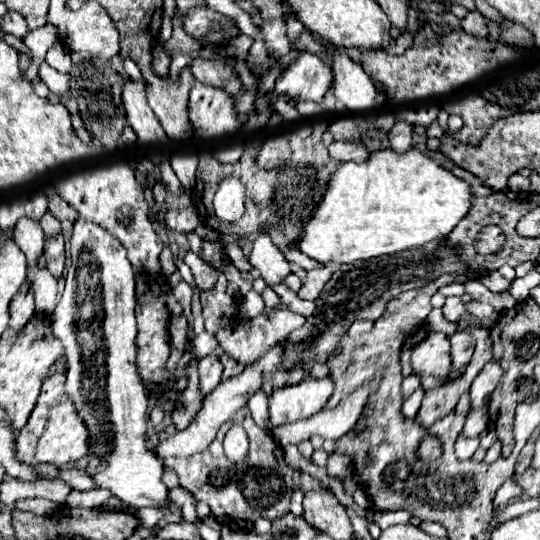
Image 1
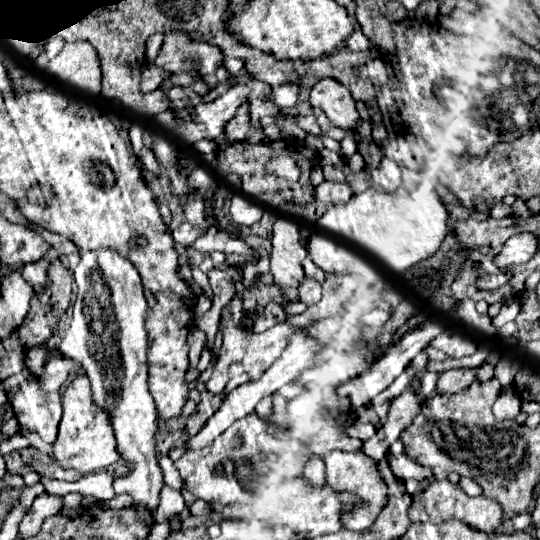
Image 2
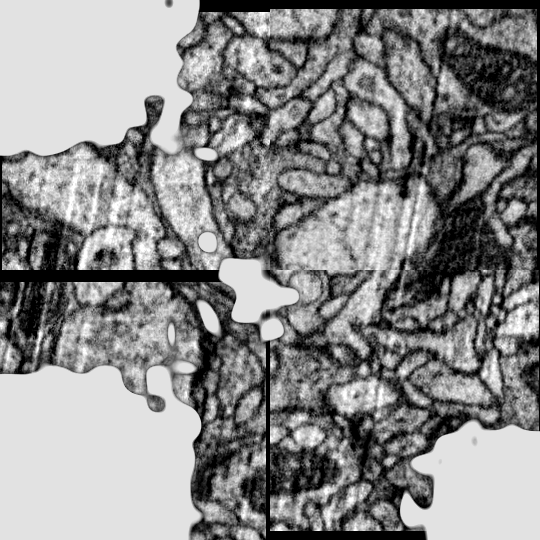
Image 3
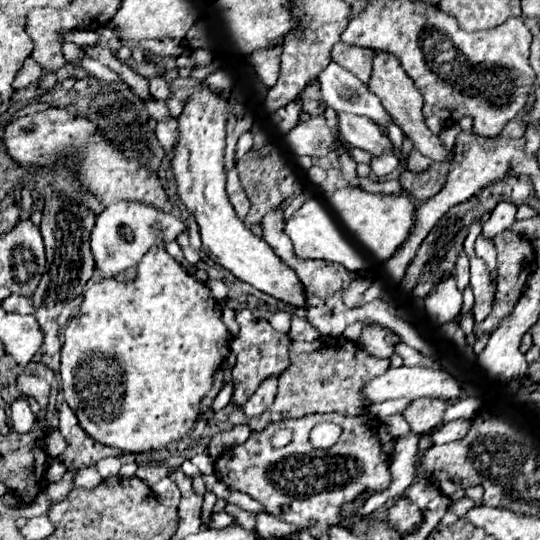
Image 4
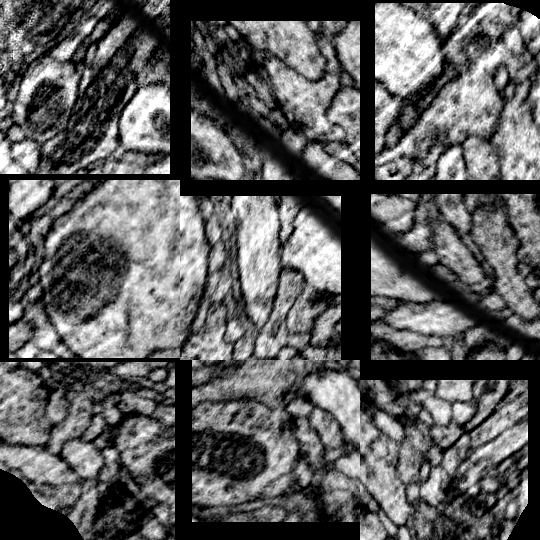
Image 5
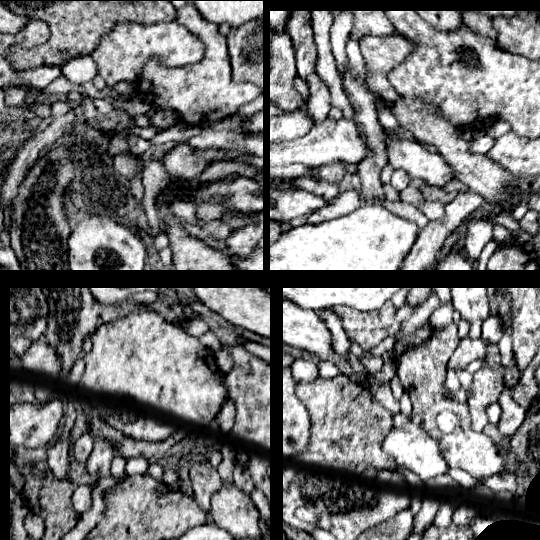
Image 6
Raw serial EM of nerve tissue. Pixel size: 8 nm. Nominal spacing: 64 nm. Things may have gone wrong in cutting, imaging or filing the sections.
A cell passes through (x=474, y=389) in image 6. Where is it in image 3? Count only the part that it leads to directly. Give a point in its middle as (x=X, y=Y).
(x=456, y=347)

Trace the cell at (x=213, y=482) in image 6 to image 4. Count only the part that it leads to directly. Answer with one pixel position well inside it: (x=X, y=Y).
(x=191, y=507)

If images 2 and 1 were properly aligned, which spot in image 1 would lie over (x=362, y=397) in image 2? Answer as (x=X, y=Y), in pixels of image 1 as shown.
(x=338, y=433)

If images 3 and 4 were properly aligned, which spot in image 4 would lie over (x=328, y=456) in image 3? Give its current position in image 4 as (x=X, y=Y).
(x=344, y=454)

